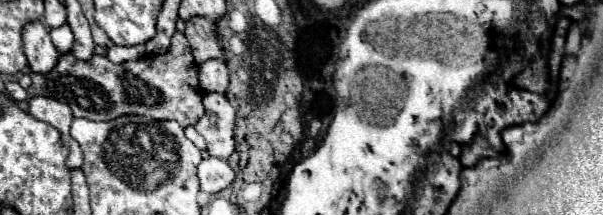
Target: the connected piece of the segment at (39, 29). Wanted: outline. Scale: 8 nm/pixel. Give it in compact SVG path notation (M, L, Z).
M41 21L27 23L23 31L23 43L25 43L25 55L29 59L29 67L35 73L47 75L59 61L59 53L51 43L49 31Z

